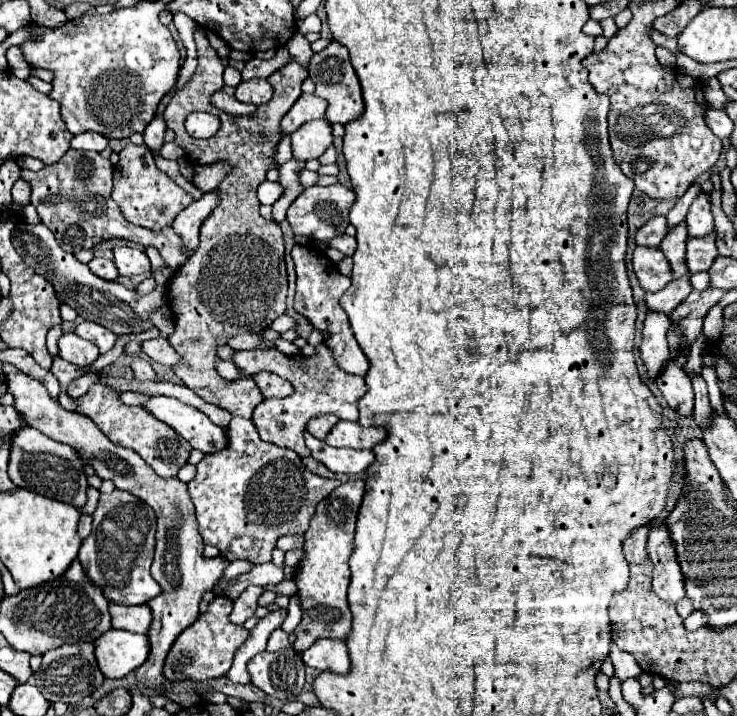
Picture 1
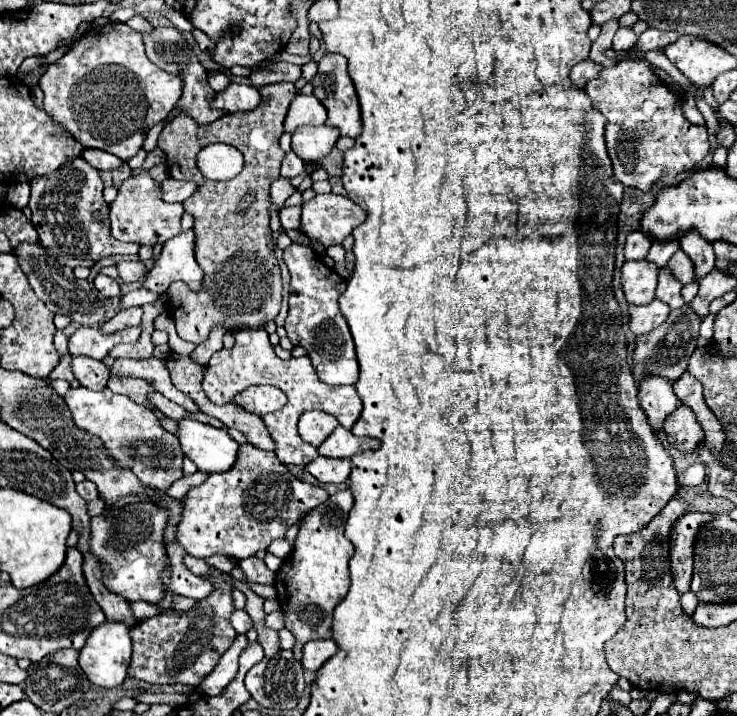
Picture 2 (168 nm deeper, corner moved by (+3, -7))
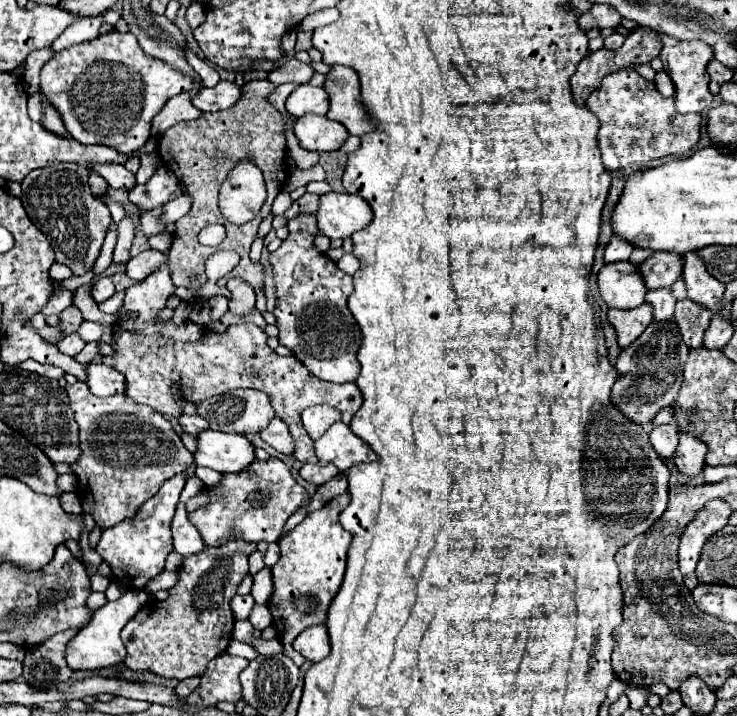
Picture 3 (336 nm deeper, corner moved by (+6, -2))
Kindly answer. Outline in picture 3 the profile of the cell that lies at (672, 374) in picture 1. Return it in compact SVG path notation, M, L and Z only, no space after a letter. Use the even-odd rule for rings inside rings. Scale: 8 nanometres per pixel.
M680 435L680 443L674 459L680 473L688 477L698 475L706 467L704 457L706 457L706 447L704 443L700 443L700 439L692 439L692 435Z

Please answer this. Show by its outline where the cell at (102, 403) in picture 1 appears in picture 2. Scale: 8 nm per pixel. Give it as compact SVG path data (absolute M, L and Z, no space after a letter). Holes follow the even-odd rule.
M85 386L71 388L65 394L65 404L73 414L77 428L97 434L105 442L105 448L111 452L111 456L115 456L119 464L131 468L143 484L167 490L175 480L183 476L183 452L179 448L179 440L175 440L175 436L159 424L153 410L135 404L127 396L115 394L109 388L89 390Z

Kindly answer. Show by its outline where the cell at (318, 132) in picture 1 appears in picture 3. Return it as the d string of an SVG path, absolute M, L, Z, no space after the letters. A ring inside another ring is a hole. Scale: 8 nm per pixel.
M314 113L298 117L294 131L304 149L318 153L340 149L350 135L348 129L338 121L330 121L328 117L320 117Z

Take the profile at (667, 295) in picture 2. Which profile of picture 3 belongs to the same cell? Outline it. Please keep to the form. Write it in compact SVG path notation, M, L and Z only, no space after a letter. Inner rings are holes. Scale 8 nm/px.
M670 289L648 291L646 293L646 303L650 303L652 309L654 309L654 321L670 321L672 319L676 299L672 299Z

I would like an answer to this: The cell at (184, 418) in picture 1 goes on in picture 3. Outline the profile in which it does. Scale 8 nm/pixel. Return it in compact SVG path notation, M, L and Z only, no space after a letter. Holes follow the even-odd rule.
M208 429L198 437L198 451L194 455L196 465L210 467L220 473L240 473L246 471L254 459L254 445L244 435Z

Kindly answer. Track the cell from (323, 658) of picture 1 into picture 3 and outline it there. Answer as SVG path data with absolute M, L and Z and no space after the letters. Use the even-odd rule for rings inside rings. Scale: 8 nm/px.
M312 625L294 639L294 649L308 661L322 661L330 653L326 625Z

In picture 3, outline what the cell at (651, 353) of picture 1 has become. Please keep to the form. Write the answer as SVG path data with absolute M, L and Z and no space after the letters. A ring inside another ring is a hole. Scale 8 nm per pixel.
M660 425L650 431L650 443L658 457L668 463L674 461L674 453L678 447L678 431L676 425Z

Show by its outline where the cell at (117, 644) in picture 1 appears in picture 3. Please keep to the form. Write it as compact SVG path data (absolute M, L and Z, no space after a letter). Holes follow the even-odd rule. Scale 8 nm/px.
M128 589L118 601L112 601L112 603L106 603L104 607L100 607L92 615L92 619L86 623L86 627L82 627L78 631L78 635L68 641L68 647L66 647L68 667L70 669L102 669L102 667L112 667L112 665L124 661L126 647L120 639L120 631L142 609L142 605L146 601L148 601L146 591Z

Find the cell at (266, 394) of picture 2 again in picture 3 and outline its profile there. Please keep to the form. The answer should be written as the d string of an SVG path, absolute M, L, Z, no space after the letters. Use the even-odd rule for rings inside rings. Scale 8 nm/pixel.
M234 389L210 397L198 405L198 413L208 421L210 429L240 435L260 433L274 419L270 399L256 389Z

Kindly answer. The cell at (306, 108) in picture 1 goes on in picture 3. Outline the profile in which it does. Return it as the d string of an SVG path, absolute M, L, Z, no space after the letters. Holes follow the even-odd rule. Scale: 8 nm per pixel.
M300 85L290 93L290 97L286 101L286 109L294 117L302 117L306 113L326 115L328 109L330 109L330 99L328 99L328 93L322 87Z

